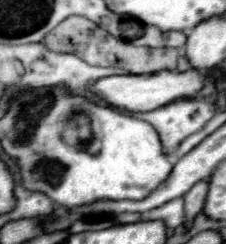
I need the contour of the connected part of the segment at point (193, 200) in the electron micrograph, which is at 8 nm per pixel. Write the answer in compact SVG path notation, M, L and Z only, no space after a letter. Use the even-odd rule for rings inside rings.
M200 180L200 184L194 184L186 194L184 194L184 210L186 210L186 226L192 224L194 216L202 210L206 194L208 194L208 182L210 180Z

